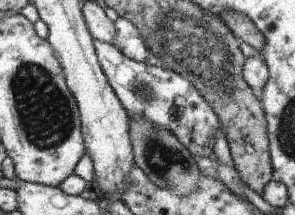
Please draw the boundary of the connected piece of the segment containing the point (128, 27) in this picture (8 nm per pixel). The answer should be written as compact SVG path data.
M118 18L115 21L113 44L117 46L126 57L134 61L145 63L145 59L150 54L139 29L133 22L126 18Z

